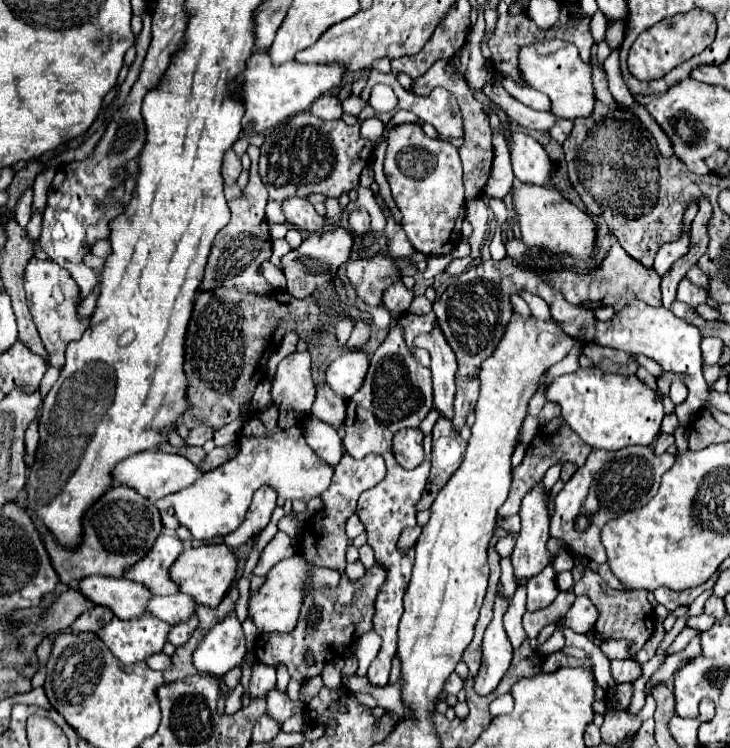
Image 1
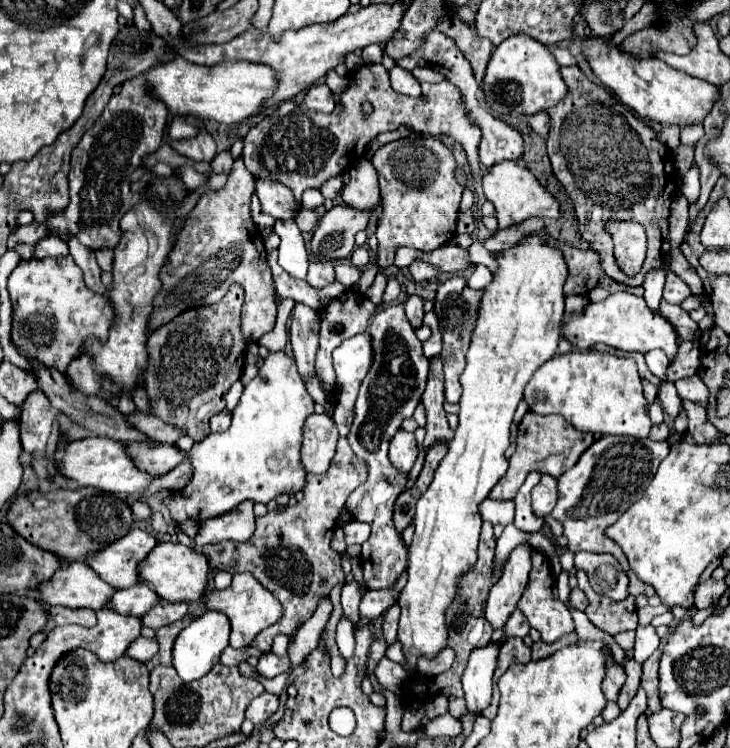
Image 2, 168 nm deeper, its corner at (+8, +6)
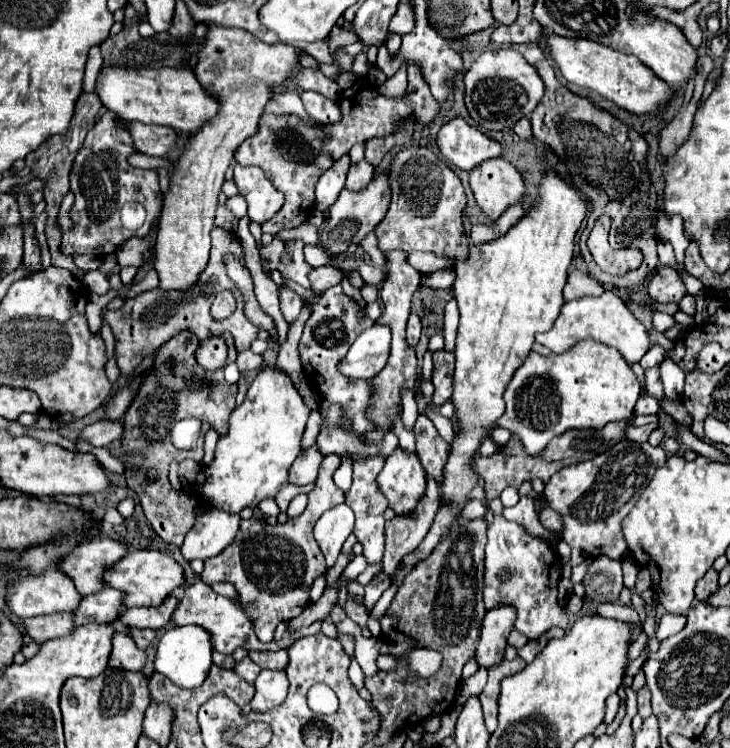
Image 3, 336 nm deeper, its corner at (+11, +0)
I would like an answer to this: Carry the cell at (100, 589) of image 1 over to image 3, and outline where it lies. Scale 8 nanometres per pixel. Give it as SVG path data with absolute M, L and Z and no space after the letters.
M47 570L41 576L25 576L9 584L7 590L7 604L11 612L15 612L21 618L31 616L43 616L43 614L55 614L55 612L73 612L77 604L83 600L83 596L73 588L73 582L65 576L61 570Z

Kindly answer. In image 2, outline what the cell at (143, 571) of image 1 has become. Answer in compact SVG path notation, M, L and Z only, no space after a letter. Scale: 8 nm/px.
M132 528L124 538L108 544L106 548L90 554L86 564L110 586L124 588L134 586L140 580L136 578L136 566L148 556L148 550L156 546L156 538L140 528Z

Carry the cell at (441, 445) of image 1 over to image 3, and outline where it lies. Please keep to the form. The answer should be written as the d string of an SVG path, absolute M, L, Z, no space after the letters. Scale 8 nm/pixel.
M427 476L425 496L421 496L421 500L417 502L413 516L395 516L385 522L385 574L391 576L399 560L421 544L421 540L433 524L439 506L439 486L433 480L433 476Z

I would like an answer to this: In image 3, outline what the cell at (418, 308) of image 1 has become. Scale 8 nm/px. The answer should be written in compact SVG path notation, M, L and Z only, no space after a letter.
M411 312L409 322L407 322L407 342L415 346L419 342L419 336L421 336L421 320L415 312Z

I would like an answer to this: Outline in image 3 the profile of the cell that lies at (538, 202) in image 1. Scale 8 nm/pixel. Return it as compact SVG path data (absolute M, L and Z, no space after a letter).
M491 158L469 174L469 184L477 206L495 222L509 206L521 204L525 198L525 182L521 172L503 158Z

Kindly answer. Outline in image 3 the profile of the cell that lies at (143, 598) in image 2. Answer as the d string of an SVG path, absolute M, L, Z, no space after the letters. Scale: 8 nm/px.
M103 588L97 594L89 594L81 600L79 608L73 612L75 614L75 622L81 624L89 624L89 622L113 622L119 618L121 610L123 610L123 600L125 600L125 592L117 592L115 588Z

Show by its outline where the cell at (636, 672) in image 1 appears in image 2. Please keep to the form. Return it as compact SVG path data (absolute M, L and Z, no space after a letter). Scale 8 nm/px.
M620 664L612 666L606 674L606 680L604 680L604 696L608 702L616 702L618 700L618 692L624 684L624 670Z

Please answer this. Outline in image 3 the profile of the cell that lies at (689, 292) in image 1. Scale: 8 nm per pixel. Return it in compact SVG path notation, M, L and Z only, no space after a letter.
M663 266L659 268L649 284L649 296L655 302L681 302L681 298L687 294L685 284L681 280L681 276L677 274L677 270L673 270L671 266Z

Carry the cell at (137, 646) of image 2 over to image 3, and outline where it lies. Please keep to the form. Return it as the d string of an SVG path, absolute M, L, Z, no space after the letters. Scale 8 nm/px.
M119 632L113 636L113 650L111 650L109 666L121 668L121 670L141 670L145 662L147 662L145 650L137 648L131 636L125 636Z

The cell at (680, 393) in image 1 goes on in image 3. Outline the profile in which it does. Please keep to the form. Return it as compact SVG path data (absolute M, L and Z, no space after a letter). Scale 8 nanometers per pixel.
M653 344L651 346L651 350L643 356L643 360L639 362L641 366L643 366L643 370L649 370L649 368L655 368L655 366L659 366L661 362L663 362L663 348L659 346L659 344Z

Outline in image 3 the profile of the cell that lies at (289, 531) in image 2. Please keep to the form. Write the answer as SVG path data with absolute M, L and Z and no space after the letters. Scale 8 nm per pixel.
M337 454L325 456L315 488L307 494L309 504L301 516L273 526L263 524L263 520L257 518L241 520L235 542L229 544L219 556L205 560L201 580L209 586L215 582L231 582L237 588L249 616L255 620L255 634L261 642L271 642L279 622L287 622L293 616L299 616L303 608L311 604L311 584L327 570L325 556L313 536L313 526L325 510L345 502L343 490L339 490L333 482L333 472L337 470L339 462L341 458Z

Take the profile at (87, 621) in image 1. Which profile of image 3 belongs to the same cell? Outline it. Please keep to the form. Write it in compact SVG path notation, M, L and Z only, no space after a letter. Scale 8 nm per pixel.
M47 614L47 616L27 618L25 620L25 628L27 628L27 634L37 644L43 644L49 638L73 634L73 630L77 626L73 624L73 616L71 614Z

